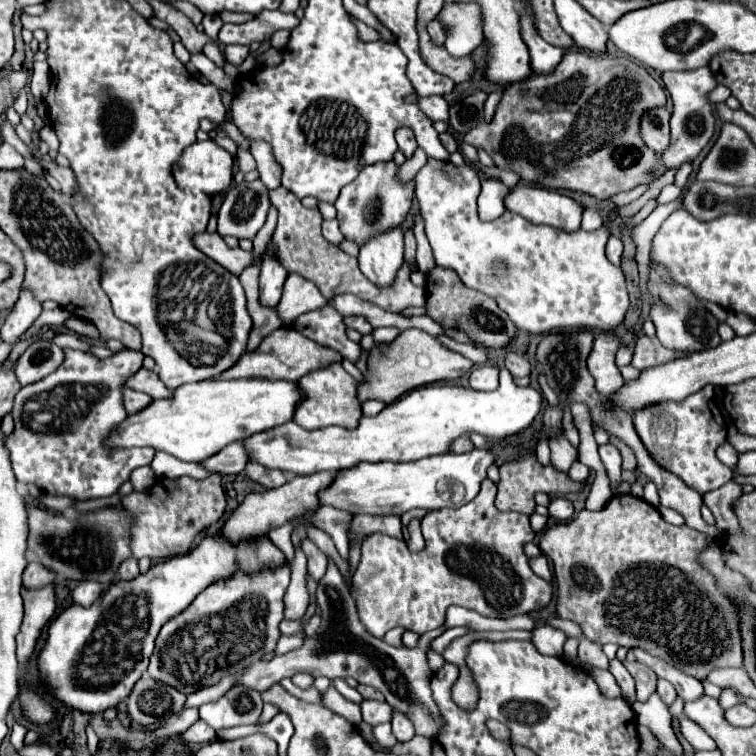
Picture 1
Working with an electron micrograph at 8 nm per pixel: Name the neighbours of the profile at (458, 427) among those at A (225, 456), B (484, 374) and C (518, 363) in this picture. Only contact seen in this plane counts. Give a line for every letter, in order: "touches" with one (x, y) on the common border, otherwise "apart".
A: touches (245, 450)
B: touches (492, 389)
C: touches (509, 371)

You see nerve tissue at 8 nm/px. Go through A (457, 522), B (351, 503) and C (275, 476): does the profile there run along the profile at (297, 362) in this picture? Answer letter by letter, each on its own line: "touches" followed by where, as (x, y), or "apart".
A: apart
B: apart
C: apart

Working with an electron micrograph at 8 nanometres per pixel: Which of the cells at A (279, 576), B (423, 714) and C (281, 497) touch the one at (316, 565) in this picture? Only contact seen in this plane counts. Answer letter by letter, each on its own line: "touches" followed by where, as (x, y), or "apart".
A: apart
B: touches (325, 570)
C: apart

